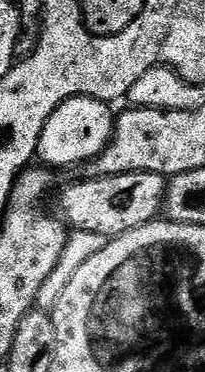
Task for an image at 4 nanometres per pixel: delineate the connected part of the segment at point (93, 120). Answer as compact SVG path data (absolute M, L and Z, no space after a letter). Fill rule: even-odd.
M70 98L61 102L56 112L48 116L44 132L40 132L37 161L46 168L78 166L81 162L93 163L95 158L101 156L110 143L110 137L114 135L116 114L110 110L113 109L98 98Z

